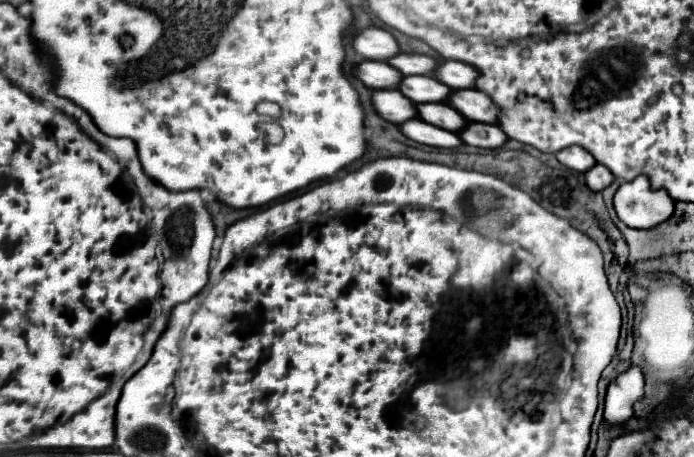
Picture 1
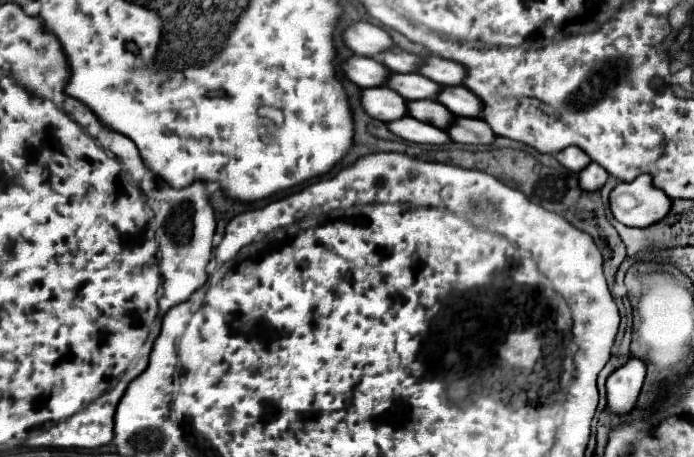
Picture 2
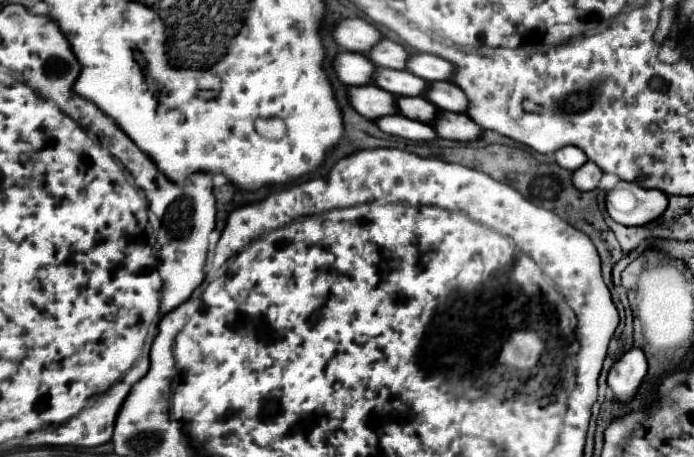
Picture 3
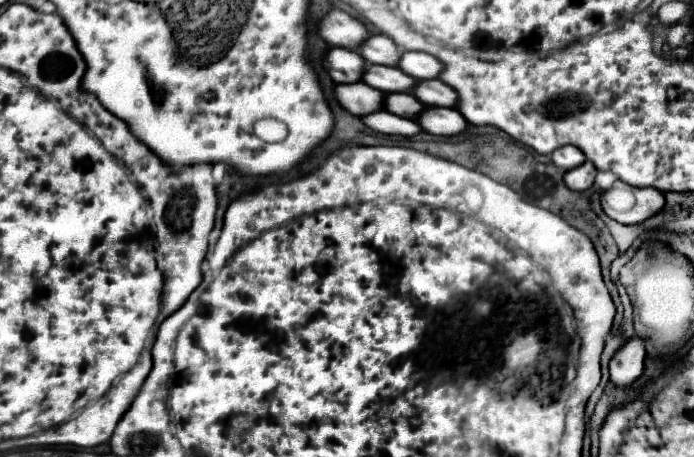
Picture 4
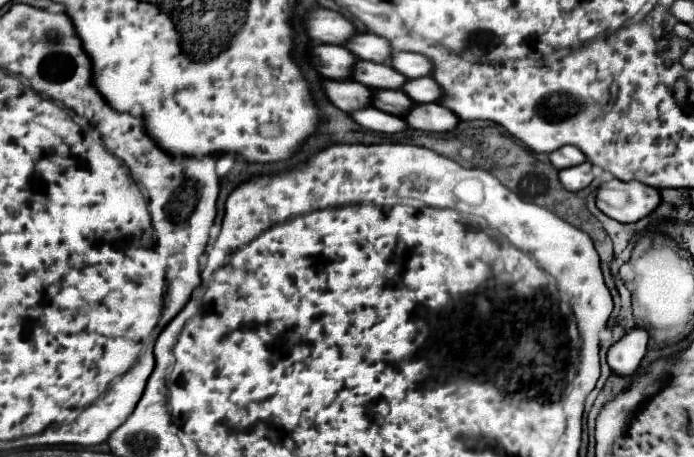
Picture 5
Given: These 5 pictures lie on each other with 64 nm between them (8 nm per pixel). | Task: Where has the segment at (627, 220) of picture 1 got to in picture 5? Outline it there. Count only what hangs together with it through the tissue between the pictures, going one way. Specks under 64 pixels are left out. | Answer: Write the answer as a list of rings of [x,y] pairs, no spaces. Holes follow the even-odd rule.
[[[610,180],[598,188],[596,206],[620,222],[638,222],[660,204],[660,192],[642,182]]]

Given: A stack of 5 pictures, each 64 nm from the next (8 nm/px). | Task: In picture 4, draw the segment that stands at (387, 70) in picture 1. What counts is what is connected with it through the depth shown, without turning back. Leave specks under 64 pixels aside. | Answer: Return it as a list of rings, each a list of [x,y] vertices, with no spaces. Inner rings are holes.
[[[336,46],[326,52],[326,72],[338,84],[360,82],[360,76],[364,72],[364,60],[356,50]]]

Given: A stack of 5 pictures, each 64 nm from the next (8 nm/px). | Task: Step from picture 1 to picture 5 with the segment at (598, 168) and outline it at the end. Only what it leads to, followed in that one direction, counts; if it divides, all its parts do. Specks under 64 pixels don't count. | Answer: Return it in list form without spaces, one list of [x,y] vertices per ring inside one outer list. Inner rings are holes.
[[[584,162],[580,166],[564,168],[564,170],[558,172],[558,178],[560,178],[560,182],[566,190],[578,192],[578,190],[590,186],[590,182],[592,182],[592,164]]]

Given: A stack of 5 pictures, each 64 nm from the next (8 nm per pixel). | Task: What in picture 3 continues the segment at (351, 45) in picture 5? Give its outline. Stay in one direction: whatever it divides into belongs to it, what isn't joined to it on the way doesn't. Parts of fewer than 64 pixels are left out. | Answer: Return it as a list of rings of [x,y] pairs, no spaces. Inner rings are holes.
[[[382,38],[378,44],[374,44],[368,54],[370,62],[374,62],[376,66],[382,68],[396,68],[396,70],[404,70],[408,52],[404,50],[404,46],[400,46],[398,42],[390,40],[390,38]]]

